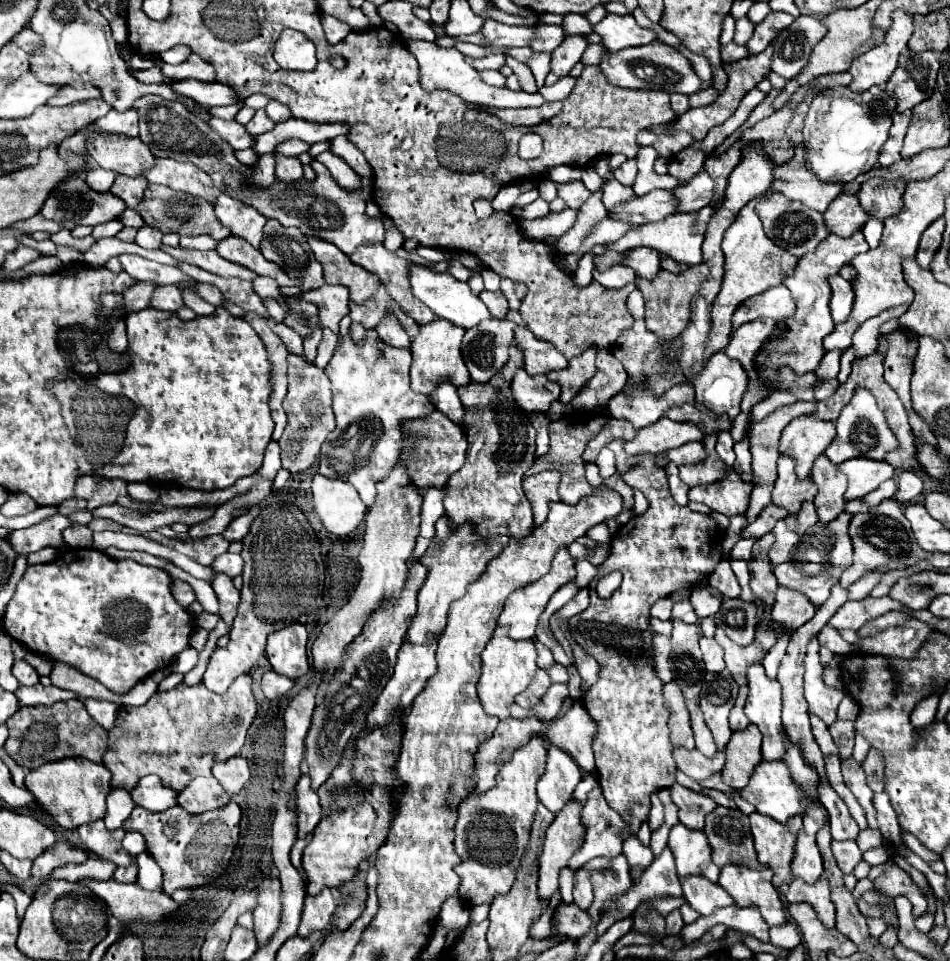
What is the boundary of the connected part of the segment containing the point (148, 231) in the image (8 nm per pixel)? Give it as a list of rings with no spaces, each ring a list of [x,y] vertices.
[[[143,225],[137,231],[137,245],[145,247],[145,249],[159,249],[161,247],[161,237],[163,237],[163,233],[159,229]]]

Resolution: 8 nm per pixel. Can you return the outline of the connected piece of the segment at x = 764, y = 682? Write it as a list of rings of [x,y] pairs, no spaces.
[[[759,663],[747,667],[749,697],[745,715],[755,723],[763,735],[763,759],[777,761],[785,753],[783,725],[781,725],[781,687],[779,681],[771,681]]]

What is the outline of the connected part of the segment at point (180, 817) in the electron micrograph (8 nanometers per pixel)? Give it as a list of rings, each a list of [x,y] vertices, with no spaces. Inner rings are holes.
[[[233,801],[223,809],[207,811],[203,815],[191,815],[179,807],[171,807],[161,813],[135,807],[123,823],[123,829],[139,831],[145,837],[147,853],[151,853],[163,871],[163,891],[171,895],[177,889],[207,885],[209,879],[225,873],[233,857],[233,849],[239,841],[239,821],[241,807]]]

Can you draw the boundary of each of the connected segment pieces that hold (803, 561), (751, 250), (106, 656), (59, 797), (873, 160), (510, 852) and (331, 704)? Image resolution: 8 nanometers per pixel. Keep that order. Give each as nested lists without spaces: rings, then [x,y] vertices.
[[[843,511],[831,523],[827,523],[827,525],[817,523],[811,529],[807,529],[807,533],[801,537],[799,545],[791,553],[791,557],[795,557],[795,559],[791,559],[783,565],[777,565],[773,569],[779,585],[787,585],[791,589],[803,591],[811,599],[813,605],[817,605],[817,607],[823,605],[823,601],[827,601],[827,597],[831,593],[831,587],[835,583],[839,583],[841,573],[853,561],[853,545],[851,545],[851,537],[847,533],[847,525],[851,523],[851,517],[853,517],[851,513]]]
[[[753,199],[753,201],[749,201],[749,203],[741,209],[737,221],[727,229],[727,233],[725,233],[725,237],[723,237],[725,273],[723,273],[721,291],[719,291],[719,295],[715,297],[713,305],[711,305],[711,341],[707,343],[707,359],[709,359],[713,353],[723,351],[723,349],[727,347],[727,341],[731,339],[731,333],[733,333],[731,317],[733,317],[735,309],[737,309],[743,301],[747,301],[747,299],[751,299],[751,297],[755,297],[755,295],[759,295],[759,293],[763,293],[763,291],[775,287],[775,285],[781,285],[783,279],[789,277],[789,275],[795,271],[795,265],[797,265],[797,261],[799,261],[799,257],[795,257],[795,255],[787,253],[785,249],[777,247],[777,245],[765,235],[763,225],[761,225],[761,219],[755,215],[755,205],[757,205],[757,201],[759,201],[759,199]]]
[[[65,549],[55,561],[51,563],[41,563],[41,565],[29,565],[25,575],[21,577],[21,581],[17,583],[17,589],[15,589],[15,595],[11,597],[9,605],[7,605],[7,611],[3,615],[3,627],[5,631],[15,639],[19,641],[21,645],[25,645],[29,651],[33,653],[41,653],[41,655],[47,655],[51,661],[61,661],[61,663],[67,663],[67,665],[73,665],[77,667],[79,671],[83,671],[85,675],[97,679],[99,683],[103,683],[109,691],[117,693],[117,695],[123,695],[127,693],[131,687],[135,687],[141,679],[149,677],[151,673],[155,673],[157,669],[163,669],[167,667],[183,649],[189,647],[189,635],[195,627],[195,619],[173,599],[171,595],[171,577],[161,571],[161,569],[155,569],[155,567],[147,567],[147,565],[139,565],[135,561],[115,561],[111,557],[107,557],[105,553],[97,551],[97,549]]]
[[[67,757],[31,769],[25,775],[25,787],[63,829],[77,829],[79,825],[103,819],[107,809],[105,797],[111,791],[111,771],[105,765],[93,763],[85,757]]]
[[[835,87],[819,93],[807,111],[803,127],[803,147],[809,171],[821,181],[853,181],[857,175],[871,171],[877,165],[881,145],[889,137],[895,99],[881,87],[871,87],[863,93],[853,93],[849,87]]]
[[[531,735],[531,739],[515,749],[507,761],[499,761],[497,783],[493,789],[473,793],[461,803],[455,825],[455,847],[461,865],[457,865],[455,871],[461,877],[459,897],[467,907],[491,903],[495,895],[511,889],[519,861],[529,843],[529,831],[539,801],[535,785],[545,773],[545,761],[547,749],[543,735]]]
[[[427,489],[427,495],[423,495],[423,507],[421,507],[421,533],[417,537],[417,545],[413,551],[413,557],[407,559],[407,585],[403,587],[403,593],[399,597],[399,605],[383,605],[383,609],[377,609],[371,615],[371,621],[367,623],[367,629],[345,649],[343,657],[343,669],[337,671],[333,685],[327,689],[327,695],[317,705],[313,723],[309,727],[309,733],[305,737],[305,761],[311,777],[311,789],[319,789],[333,773],[335,765],[339,763],[339,757],[343,755],[343,745],[353,737],[353,731],[357,733],[367,719],[367,713],[371,711],[371,705],[375,705],[375,697],[385,689],[391,669],[397,661],[397,651],[403,643],[403,637],[407,633],[407,625],[411,625],[411,617],[417,609],[417,597],[419,585],[423,585],[423,577],[427,577],[427,567],[421,565],[423,553],[427,551],[431,537],[435,537],[435,523],[439,517],[445,515],[443,507],[443,489]]]

